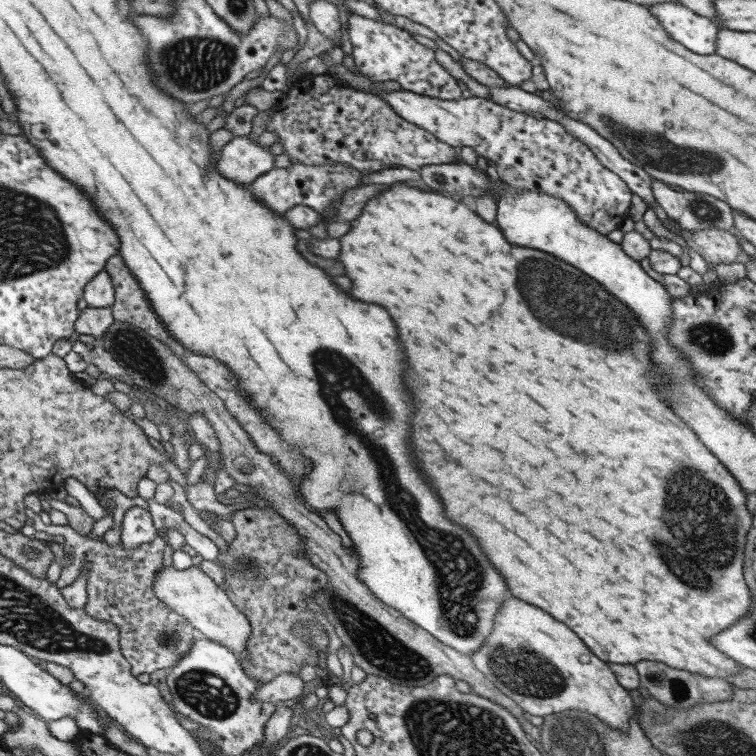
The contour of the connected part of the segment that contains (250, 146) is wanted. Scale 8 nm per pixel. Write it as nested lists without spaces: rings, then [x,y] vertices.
[[[247,135],[233,137],[220,148],[215,169],[231,181],[250,183],[273,168],[273,154]]]

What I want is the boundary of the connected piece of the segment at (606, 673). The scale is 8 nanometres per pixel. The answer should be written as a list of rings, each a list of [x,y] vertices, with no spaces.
[[[509,598],[501,604],[501,610],[493,620],[491,634],[483,640],[481,648],[470,655],[470,659],[493,687],[531,716],[543,718],[564,711],[578,711],[597,718],[605,727],[619,733],[627,733],[628,723],[636,716],[633,700],[606,663],[587,649],[567,626],[517,598]]]

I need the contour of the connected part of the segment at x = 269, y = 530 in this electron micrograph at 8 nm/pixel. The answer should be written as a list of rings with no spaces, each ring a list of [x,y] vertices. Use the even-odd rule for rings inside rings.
[[[271,508],[239,509],[232,513],[235,538],[225,551],[217,552],[217,565],[223,565],[223,590],[231,603],[242,612],[249,625],[251,636],[247,640],[247,658],[237,658],[241,667],[259,686],[286,672],[297,673],[301,666],[323,666],[321,656],[304,638],[291,634],[295,622],[317,621],[307,608],[305,598],[313,598],[315,591],[327,586],[327,576],[303,556],[299,534]]]

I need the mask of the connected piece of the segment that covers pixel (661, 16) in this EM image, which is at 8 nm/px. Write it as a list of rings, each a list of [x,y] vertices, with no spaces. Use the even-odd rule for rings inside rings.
[[[675,2],[647,6],[667,35],[687,50],[700,56],[715,54],[718,28],[709,19],[697,16],[691,9]]]

